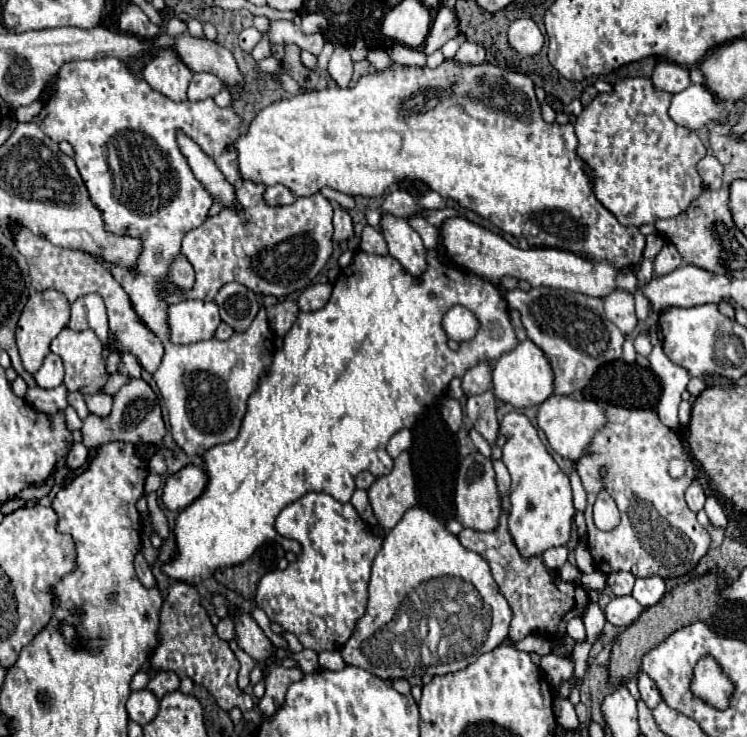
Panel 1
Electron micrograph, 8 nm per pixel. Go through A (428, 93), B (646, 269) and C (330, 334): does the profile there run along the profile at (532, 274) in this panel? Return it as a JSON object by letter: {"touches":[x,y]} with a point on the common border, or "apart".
{"A":{"touches":[584,256]},"B":{"touches":[638,278]},"C":{"touches":[465,269]}}

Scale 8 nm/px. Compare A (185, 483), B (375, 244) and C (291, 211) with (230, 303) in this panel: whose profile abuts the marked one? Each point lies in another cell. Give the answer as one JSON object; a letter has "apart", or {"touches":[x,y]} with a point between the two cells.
{"A":"apart","B":"apart","C":{"touches":[240,284]}}

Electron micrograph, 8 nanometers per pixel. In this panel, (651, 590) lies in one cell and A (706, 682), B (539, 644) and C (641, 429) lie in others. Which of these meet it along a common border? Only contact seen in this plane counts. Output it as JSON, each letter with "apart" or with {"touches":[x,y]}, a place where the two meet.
{"A":"apart","B":"apart","C":{"touches":[652,574]}}

